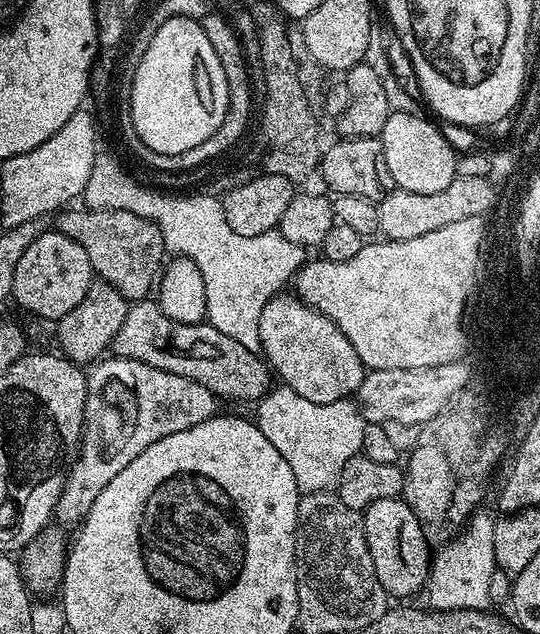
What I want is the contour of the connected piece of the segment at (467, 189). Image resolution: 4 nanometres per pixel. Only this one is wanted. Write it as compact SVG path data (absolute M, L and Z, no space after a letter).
M455 175L444 190L436 194L416 194L412 190L395 187L378 204L378 226L381 235L387 240L407 240L420 238L420 234L432 234L440 226L449 226L452 222L461 222L464 218L485 217L486 212L494 208L498 200L495 181L490 176L484 178L460 178Z

